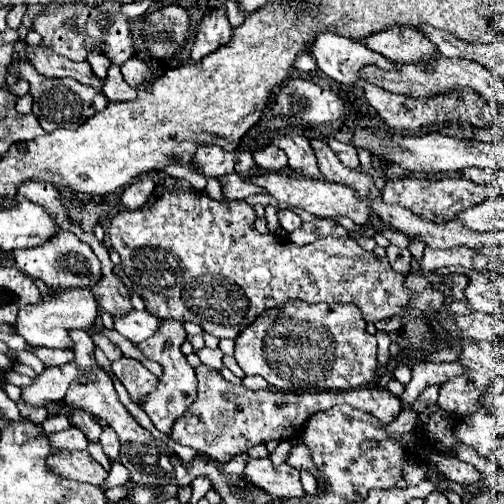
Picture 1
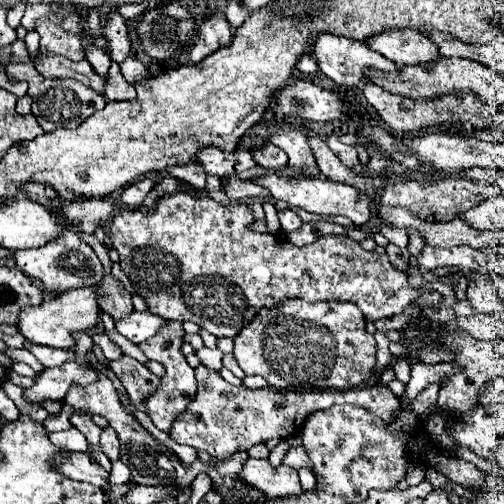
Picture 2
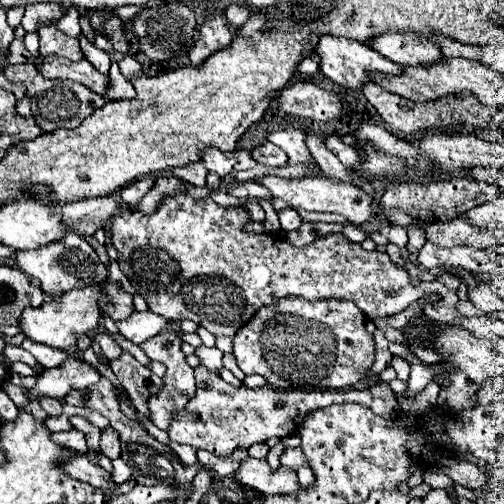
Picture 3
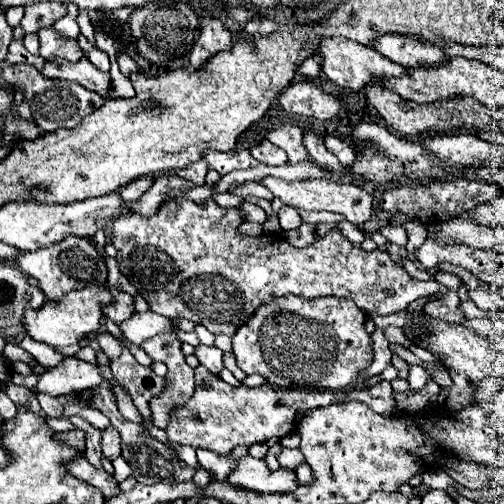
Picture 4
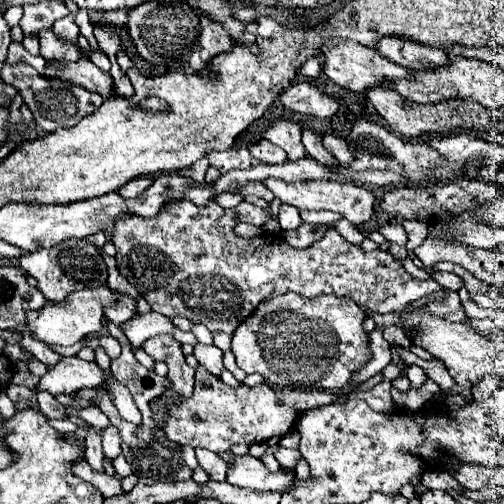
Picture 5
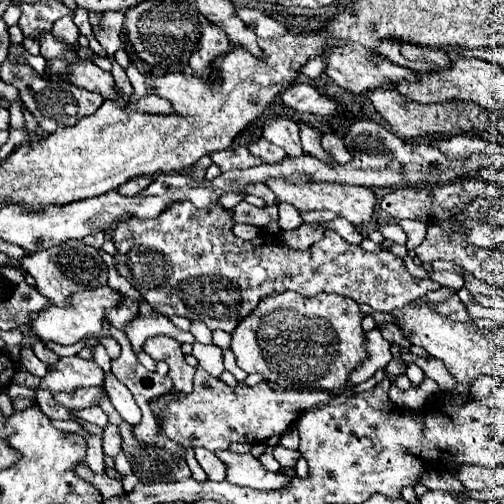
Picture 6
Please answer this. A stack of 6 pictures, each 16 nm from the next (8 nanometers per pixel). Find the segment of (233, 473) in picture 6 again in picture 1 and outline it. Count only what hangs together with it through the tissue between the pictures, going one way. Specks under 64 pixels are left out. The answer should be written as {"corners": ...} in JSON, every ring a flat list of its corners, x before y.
{"corners":[[250,458,244,466,242,478,250,482,252,486,268,492,270,496,278,498,292,498,302,496,302,484,300,484,300,472,288,464,272,466,268,458,254,460]]}

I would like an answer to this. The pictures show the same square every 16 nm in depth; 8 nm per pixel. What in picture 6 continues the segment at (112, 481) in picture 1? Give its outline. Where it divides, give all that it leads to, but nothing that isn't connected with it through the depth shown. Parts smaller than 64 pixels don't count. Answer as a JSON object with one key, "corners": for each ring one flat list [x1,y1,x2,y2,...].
{"corners":[[121,451,116,456,114,461,115,461,115,469,120,475,127,476,132,473,132,466,123,451]]}

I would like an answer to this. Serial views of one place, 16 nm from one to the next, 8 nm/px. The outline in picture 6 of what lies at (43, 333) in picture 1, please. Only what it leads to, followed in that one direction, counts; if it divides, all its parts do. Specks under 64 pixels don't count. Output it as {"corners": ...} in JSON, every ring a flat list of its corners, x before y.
{"corners":[[108,284,106,286,100,286,96,290,84,290,84,292,78,292,74,298,72,298,72,306,70,308,58,308,54,304,50,304,44,312,38,312,38,314,32,314,32,328,36,330,38,338,40,340,46,340,46,342,56,342,56,344,62,344,62,346,68,346,68,344,76,344,84,338,90,338,90,336,98,336,106,324,106,312,110,308,116,308,122,300,122,294,116,290,116,288,110,288]]}

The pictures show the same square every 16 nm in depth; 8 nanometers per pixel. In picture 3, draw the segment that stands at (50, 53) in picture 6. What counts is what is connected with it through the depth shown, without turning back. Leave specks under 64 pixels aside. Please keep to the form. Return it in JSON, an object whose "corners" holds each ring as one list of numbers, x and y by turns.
{"corners":[[54,22,50,26,38,28,40,34,40,56,62,56,72,62,78,62,84,54,78,44,78,38,70,38,56,30]]}

